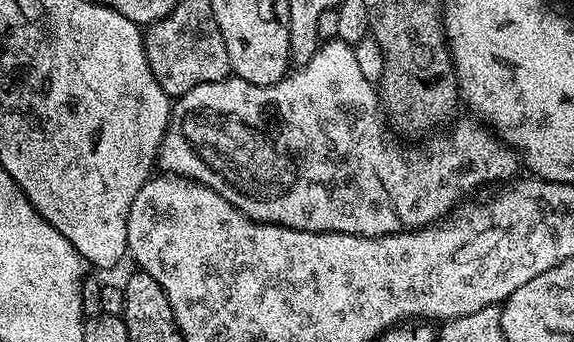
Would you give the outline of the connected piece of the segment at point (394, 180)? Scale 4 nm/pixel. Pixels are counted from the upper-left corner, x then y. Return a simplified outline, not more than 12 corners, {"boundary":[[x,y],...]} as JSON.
{"boundary":[[348,42],[173,103],[157,165],[253,222],[383,238],[520,155],[405,150]]}

